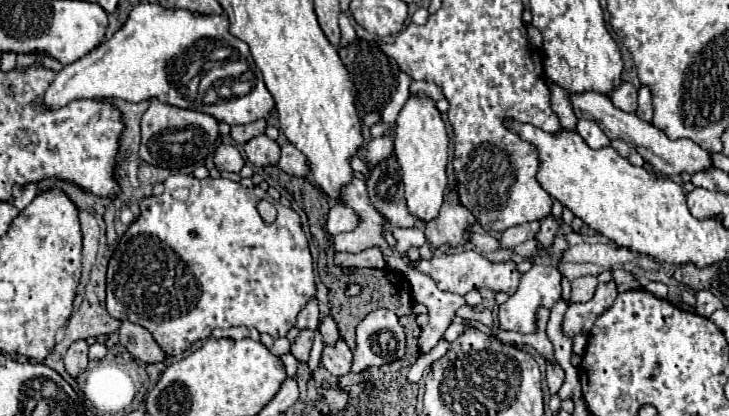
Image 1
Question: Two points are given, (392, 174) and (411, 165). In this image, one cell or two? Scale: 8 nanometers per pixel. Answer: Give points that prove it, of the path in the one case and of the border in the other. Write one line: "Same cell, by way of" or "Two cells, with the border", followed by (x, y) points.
Two cells, with the border (393, 154), (396, 154), (398, 163), (400, 163), (402, 168), (402, 183), (404, 184), (407, 210), (412, 217), (415, 217), (418, 225)

